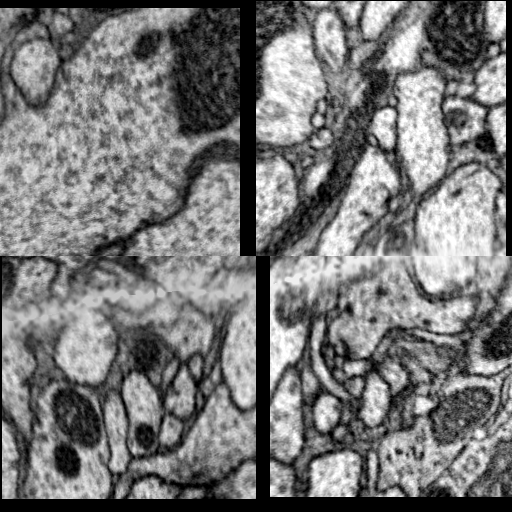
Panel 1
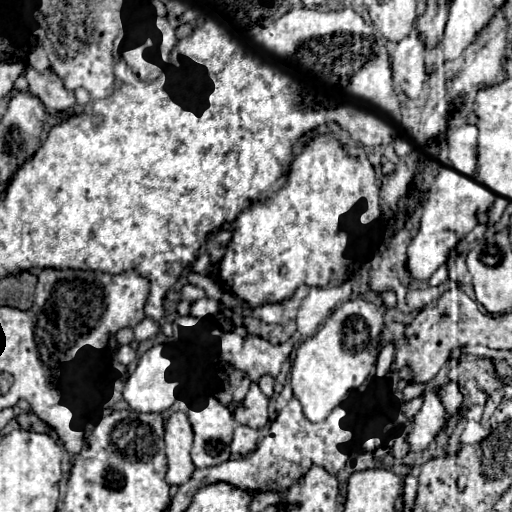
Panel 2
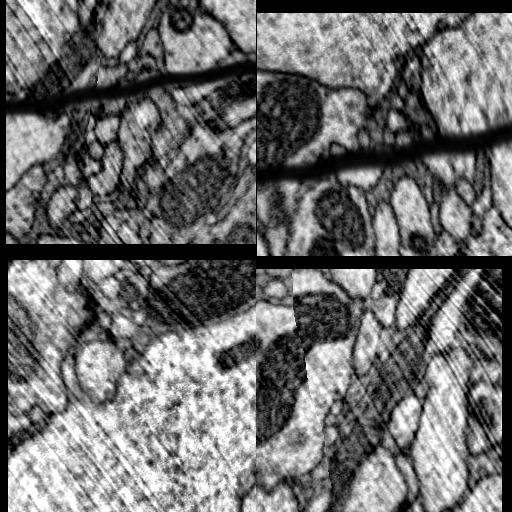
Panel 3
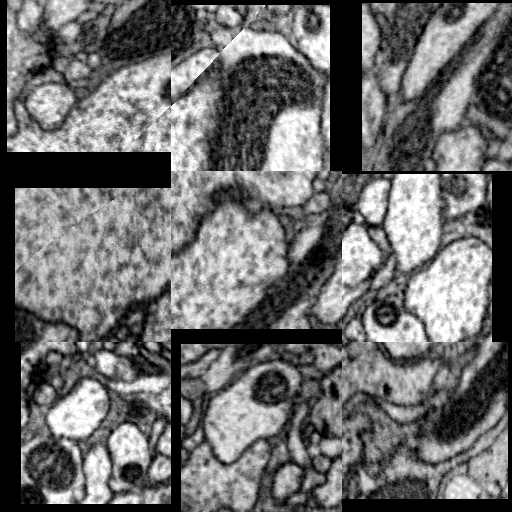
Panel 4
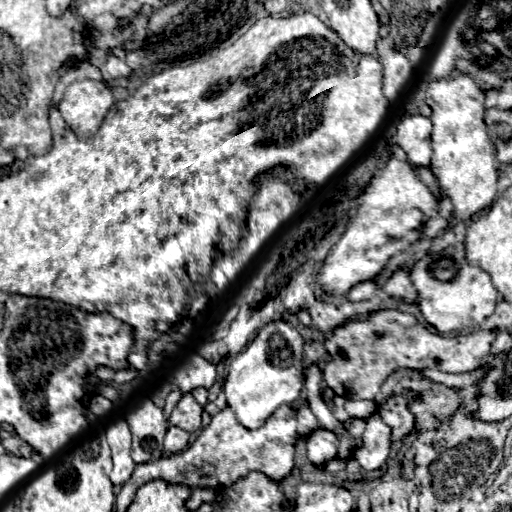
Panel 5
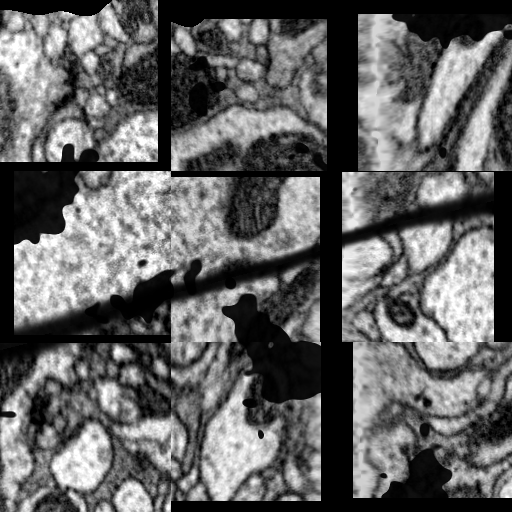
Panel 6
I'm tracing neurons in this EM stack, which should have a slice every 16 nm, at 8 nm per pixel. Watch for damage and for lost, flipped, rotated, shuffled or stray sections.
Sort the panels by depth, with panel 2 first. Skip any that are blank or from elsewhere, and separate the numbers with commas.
2, 1, 5, 4, 6, 3

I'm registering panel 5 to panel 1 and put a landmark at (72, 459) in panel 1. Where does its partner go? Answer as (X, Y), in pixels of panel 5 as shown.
(73, 475)

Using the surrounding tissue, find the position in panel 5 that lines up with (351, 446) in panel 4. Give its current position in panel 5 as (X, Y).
(403, 419)

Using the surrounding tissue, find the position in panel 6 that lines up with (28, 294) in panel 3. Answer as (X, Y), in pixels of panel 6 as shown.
(13, 67)

